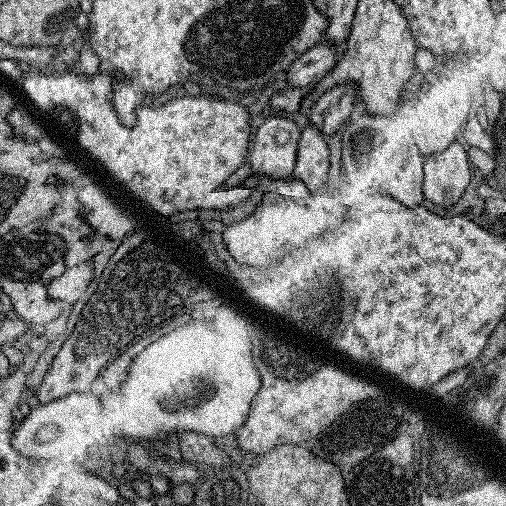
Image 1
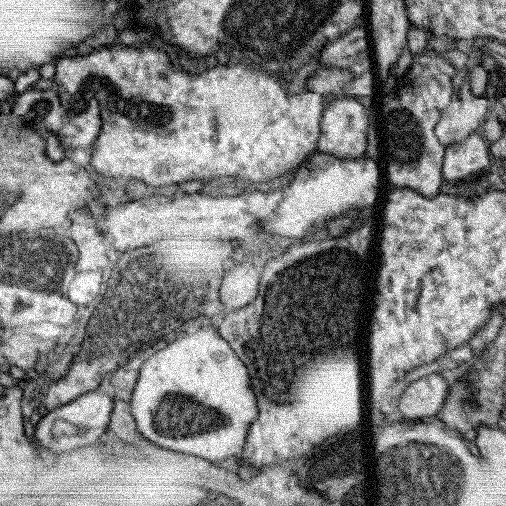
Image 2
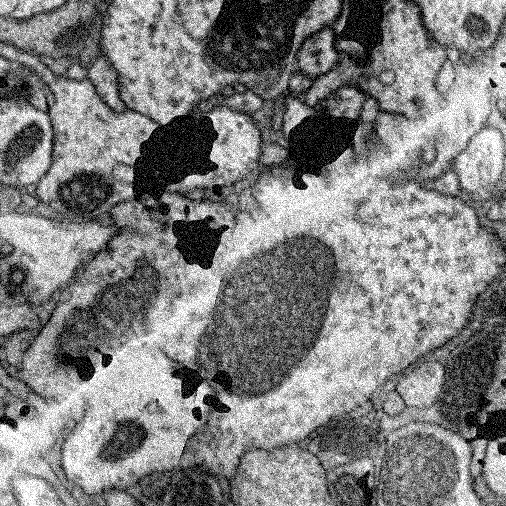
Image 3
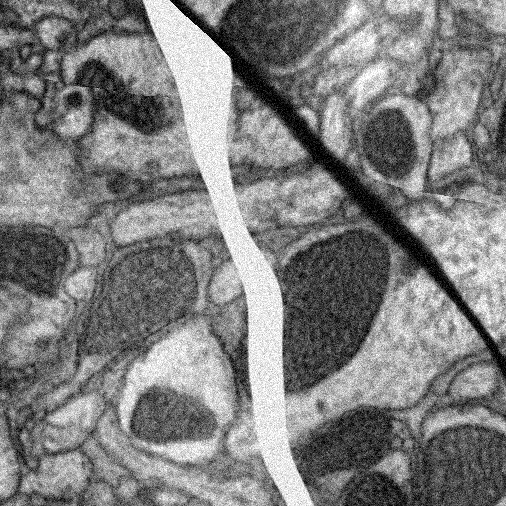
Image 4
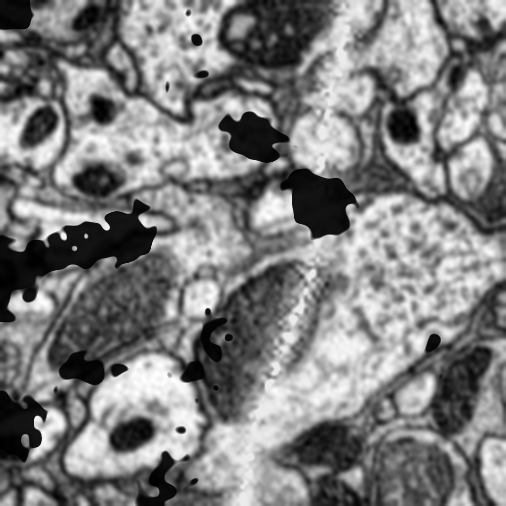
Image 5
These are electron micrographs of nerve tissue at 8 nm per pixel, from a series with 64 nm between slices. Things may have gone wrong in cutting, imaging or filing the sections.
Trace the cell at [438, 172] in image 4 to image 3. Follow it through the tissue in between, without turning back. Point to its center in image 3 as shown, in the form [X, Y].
[480, 166]

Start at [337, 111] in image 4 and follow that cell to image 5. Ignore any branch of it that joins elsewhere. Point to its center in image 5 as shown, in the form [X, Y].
[342, 147]

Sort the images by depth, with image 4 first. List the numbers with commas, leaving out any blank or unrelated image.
4, 2, 1, 5, 3

